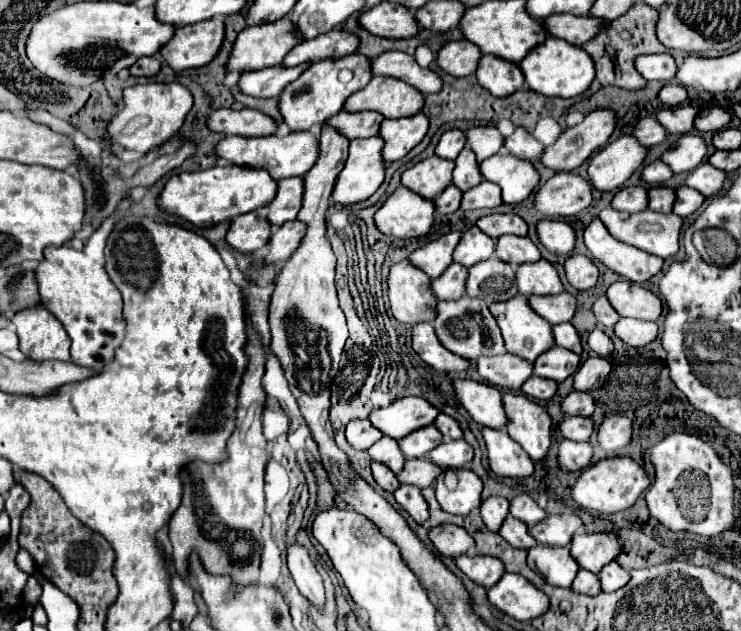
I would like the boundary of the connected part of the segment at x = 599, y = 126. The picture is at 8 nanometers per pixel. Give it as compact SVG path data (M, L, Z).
M597 109L585 115L581 123L565 129L557 141L545 147L541 163L553 171L577 169L593 151L607 145L615 129L615 113L609 109Z

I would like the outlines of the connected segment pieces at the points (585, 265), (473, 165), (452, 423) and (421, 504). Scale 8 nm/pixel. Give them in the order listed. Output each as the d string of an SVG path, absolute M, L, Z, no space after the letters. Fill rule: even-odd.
M571 255L565 261L565 277L575 289L591 289L597 283L599 269L585 255Z
M465 147L455 159L453 185L461 191L467 191L475 187L479 181L483 181L483 177L479 175L479 163L475 161L475 153L469 147Z
M437 415L437 419L433 421L433 425L445 435L445 437L449 437L449 439L461 439L463 437L463 431L461 431L461 427L457 425L457 421L455 419L451 419L449 415Z
M401 485L399 491L395 491L395 501L419 523L423 525L429 519L429 511L427 511L427 503L421 495L421 491L417 487L407 487Z

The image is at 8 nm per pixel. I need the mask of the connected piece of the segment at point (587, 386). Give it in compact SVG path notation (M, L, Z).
M589 357L581 367L579 371L575 373L573 377L573 389L575 391L593 391L597 387L603 385L605 377L609 375L611 371L611 363L603 357Z

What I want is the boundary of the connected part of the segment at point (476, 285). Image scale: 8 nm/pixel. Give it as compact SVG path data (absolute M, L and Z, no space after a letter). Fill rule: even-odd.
M491 257L475 267L469 267L465 295L479 297L487 303L507 301L517 295L515 269L497 257Z

